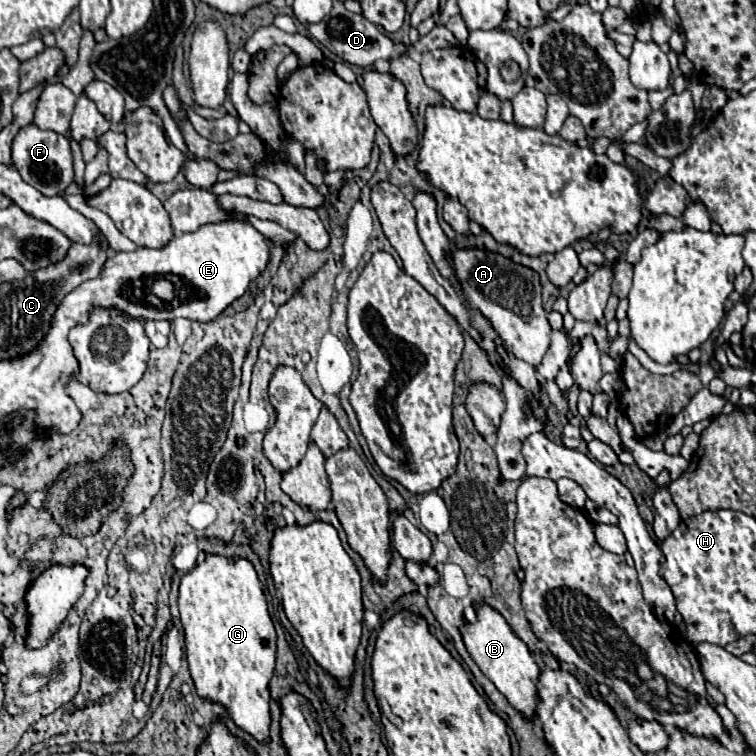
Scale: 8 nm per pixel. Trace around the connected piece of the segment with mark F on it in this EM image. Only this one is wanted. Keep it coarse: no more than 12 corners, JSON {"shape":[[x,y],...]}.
{"shape":[[34,124],[18,132],[22,180],[58,196],[74,180],[66,136]]}

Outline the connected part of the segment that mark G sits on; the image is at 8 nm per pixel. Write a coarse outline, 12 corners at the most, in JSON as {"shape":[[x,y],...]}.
{"shape":[[208,554],[178,608],[198,694],[268,740],[276,632],[254,566]]}

